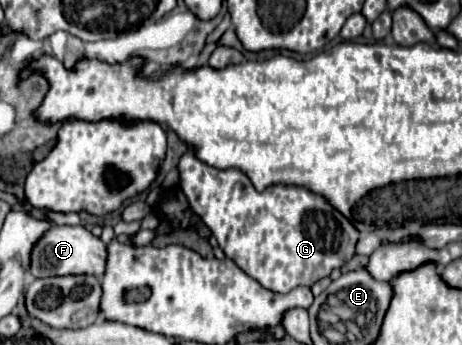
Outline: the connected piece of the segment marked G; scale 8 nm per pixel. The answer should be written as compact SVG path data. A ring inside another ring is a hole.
M187 150L179 162L179 178L193 212L211 228L227 258L271 292L313 286L355 256L359 232L321 196L299 186L269 186L257 192L241 170L217 170Z

